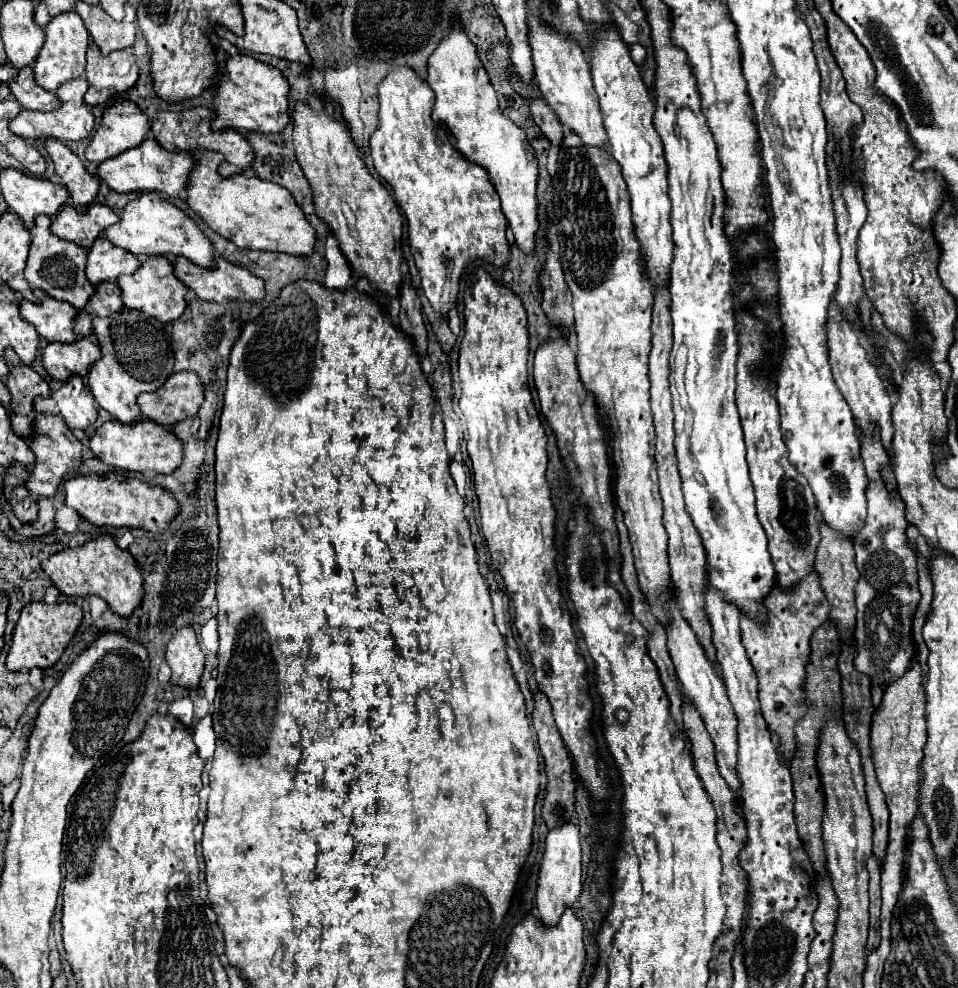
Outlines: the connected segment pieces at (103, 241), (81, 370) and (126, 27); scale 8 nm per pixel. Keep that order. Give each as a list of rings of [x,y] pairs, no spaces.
[[[100,236],[88,254],[88,280],[98,286],[100,282],[116,282],[122,274],[132,274],[142,266],[140,258],[114,246],[106,236]]]
[[[94,334],[78,338],[72,344],[52,342],[44,348],[42,362],[48,374],[56,380],[68,380],[72,374],[88,376],[90,366],[102,358],[98,338]]]
[[[76,4],[76,12],[82,16],[84,26],[88,28],[92,40],[104,54],[134,46],[134,40],[136,40],[136,28],[134,28],[136,8],[134,6],[128,4],[126,18],[122,22],[112,20],[100,6],[92,8],[90,4]]]

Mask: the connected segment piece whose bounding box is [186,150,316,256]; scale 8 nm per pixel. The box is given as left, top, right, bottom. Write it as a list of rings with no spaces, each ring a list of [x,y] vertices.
[[[200,150],[200,160],[194,166],[190,184],[186,188],[190,208],[196,210],[212,230],[234,242],[238,248],[310,256],[316,244],[316,232],[296,204],[294,196],[286,188],[256,176],[238,174],[232,178],[222,178],[218,174],[222,162],[224,156],[218,152]]]

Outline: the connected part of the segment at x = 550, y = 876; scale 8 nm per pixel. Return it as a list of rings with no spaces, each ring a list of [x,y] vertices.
[[[574,822],[562,824],[554,828],[546,836],[546,852],[540,866],[538,876],[538,892],[536,892],[536,910],[540,922],[548,928],[560,922],[560,916],[566,908],[574,908],[582,894],[582,870],[580,870],[580,834]]]

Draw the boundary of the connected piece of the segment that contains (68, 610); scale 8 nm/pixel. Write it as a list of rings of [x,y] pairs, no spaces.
[[[62,602],[62,604],[26,604],[24,612],[20,616],[20,622],[14,630],[14,640],[12,648],[6,658],[6,666],[12,672],[22,672],[22,670],[32,670],[32,668],[50,668],[54,666],[60,658],[66,646],[70,644],[74,632],[70,630],[70,614],[72,614],[72,602]]]

